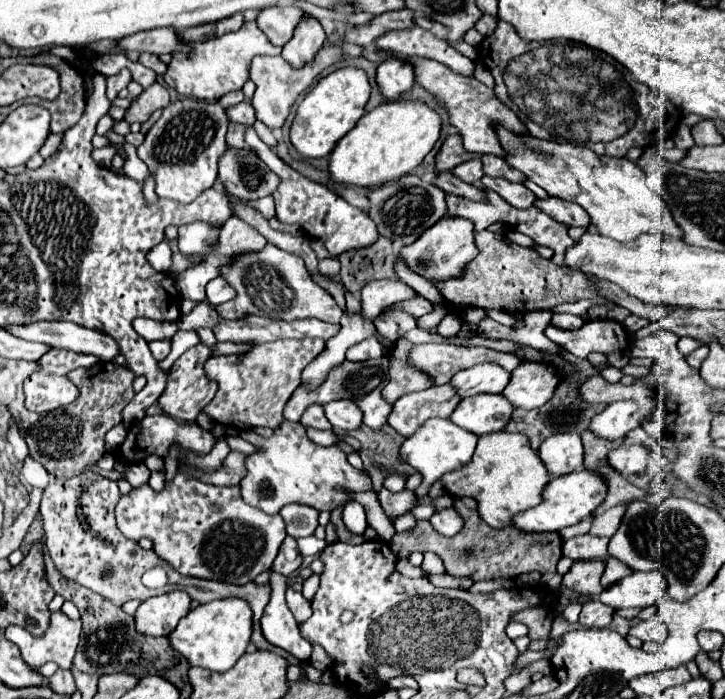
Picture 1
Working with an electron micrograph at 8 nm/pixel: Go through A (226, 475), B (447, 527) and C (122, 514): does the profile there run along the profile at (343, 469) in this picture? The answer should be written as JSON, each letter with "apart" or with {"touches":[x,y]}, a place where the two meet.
{"A":{"touches":[245,469]},"B":"apart","C":{"touches":[252,505]}}

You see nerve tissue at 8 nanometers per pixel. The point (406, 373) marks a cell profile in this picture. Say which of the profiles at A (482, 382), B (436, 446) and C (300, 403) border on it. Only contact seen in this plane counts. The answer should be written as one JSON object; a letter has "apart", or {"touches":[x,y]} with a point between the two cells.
{"A":"apart","B":"apart","C":{"touches":[386,384]}}

